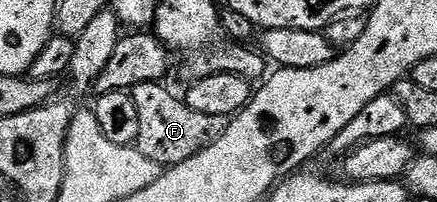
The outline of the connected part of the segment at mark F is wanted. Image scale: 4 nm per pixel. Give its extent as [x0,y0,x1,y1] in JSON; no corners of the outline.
[132,81,231,167]

